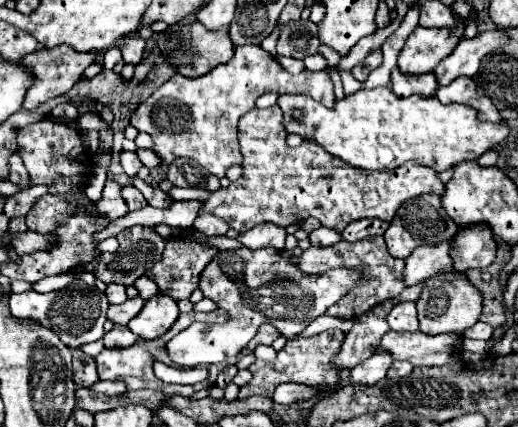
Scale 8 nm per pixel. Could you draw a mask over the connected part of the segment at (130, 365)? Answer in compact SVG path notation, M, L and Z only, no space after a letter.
M171 327L163 337L151 339L151 341L149 341L149 339L137 339L131 347L125 347L125 349L103 349L103 351L95 357L95 365L97 365L99 379L101 379L101 381L105 381L105 379L111 379L111 381L121 379L121 381L127 383L127 389L129 389L129 391L135 391L135 389L157 389L157 391L161 391L161 393L165 393L165 395L185 395L185 397L197 393L199 389L211 387L211 385L215 383L217 373L219 373L219 371L217 371L219 365L215 365L215 367L211 369L211 377L209 377L205 383L199 383L199 385L171 385L171 383L163 383L161 379L155 377L155 373L153 373L153 363L155 363L155 361L163 361L163 363L171 365L171 359L169 359L167 349L165 349L165 345L167 345L167 341L169 341L171 337L175 337L175 329L173 329L173 327Z

